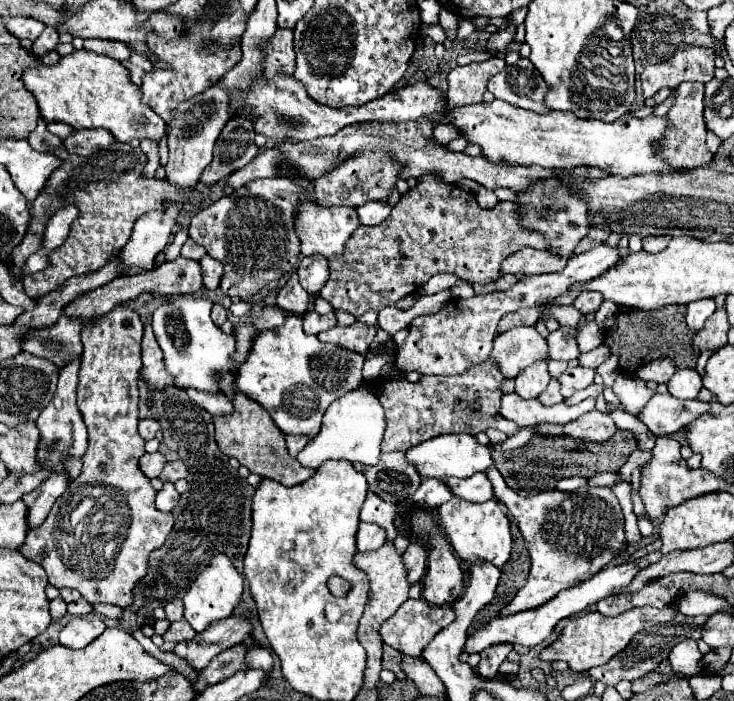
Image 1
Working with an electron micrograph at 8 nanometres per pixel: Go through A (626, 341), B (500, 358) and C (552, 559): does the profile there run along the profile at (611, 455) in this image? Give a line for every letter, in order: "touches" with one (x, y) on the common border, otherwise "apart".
A: apart
B: apart
C: touches (516, 491)

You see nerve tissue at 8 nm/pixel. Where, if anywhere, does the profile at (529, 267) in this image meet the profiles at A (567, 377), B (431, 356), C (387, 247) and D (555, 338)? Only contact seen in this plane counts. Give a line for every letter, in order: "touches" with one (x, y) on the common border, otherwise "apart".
A: apart
B: touches (549, 272)
C: touches (518, 251)
D: apart

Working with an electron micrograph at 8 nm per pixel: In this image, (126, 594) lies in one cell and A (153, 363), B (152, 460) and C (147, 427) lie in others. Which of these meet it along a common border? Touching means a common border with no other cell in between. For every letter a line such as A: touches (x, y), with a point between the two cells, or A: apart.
A: touches (140, 353)
B: touches (140, 469)
C: touches (139, 432)

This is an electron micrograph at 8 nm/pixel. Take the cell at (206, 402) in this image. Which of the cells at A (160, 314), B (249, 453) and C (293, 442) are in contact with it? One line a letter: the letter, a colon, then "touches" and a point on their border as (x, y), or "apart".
A: touches (202, 391)
B: touches (226, 414)
C: apart

